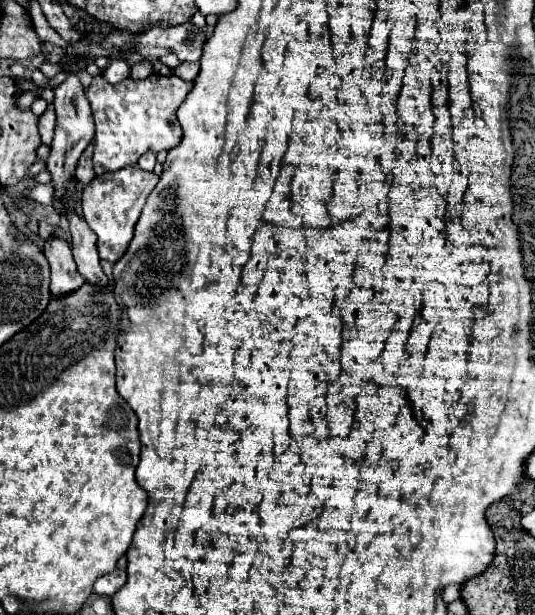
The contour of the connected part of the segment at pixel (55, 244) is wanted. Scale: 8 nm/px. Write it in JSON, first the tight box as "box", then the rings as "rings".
{"box":[44,237,84,295],"rings":[[[50,237],[44,243],[44,253],[52,273],[52,283],[50,283],[52,295],[66,295],[68,291],[76,291],[76,287],[84,285],[84,279],[76,271],[76,263],[72,259],[72,251],[66,241]]]}

